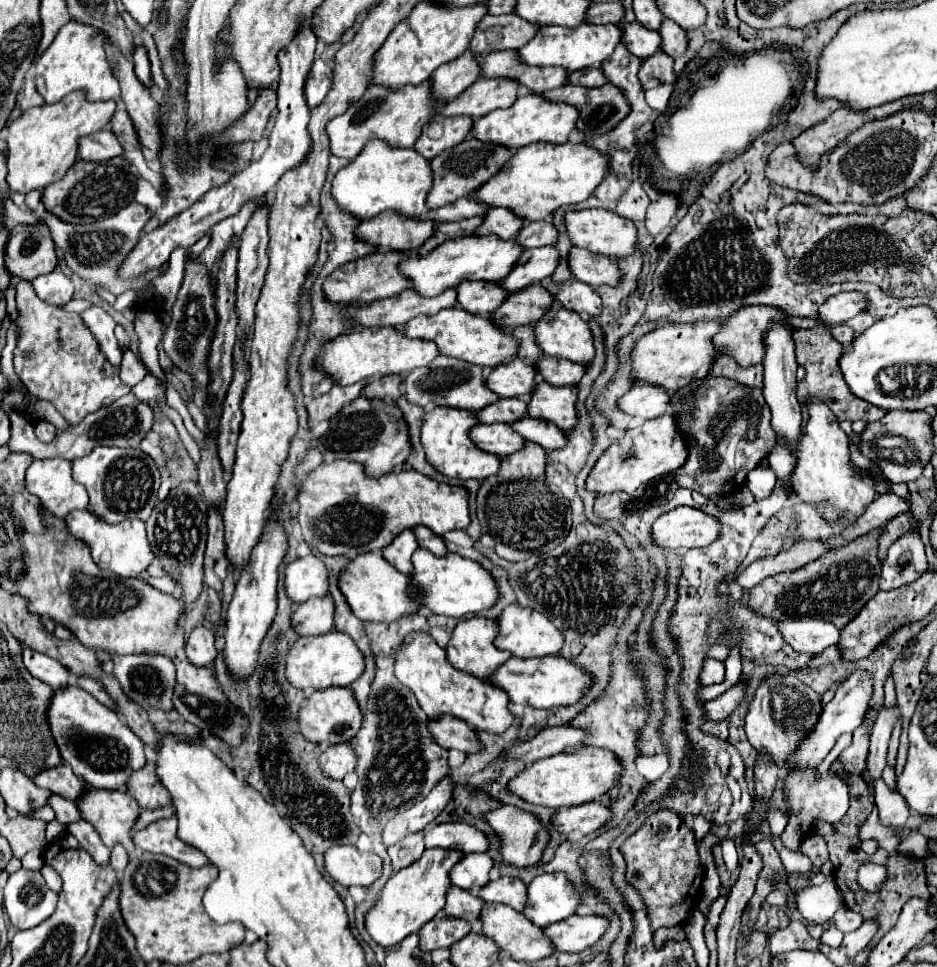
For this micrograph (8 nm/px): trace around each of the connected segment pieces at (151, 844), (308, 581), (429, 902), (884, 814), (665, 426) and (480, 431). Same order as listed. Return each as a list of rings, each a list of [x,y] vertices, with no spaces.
[[[170,817],[170,819],[160,819],[152,825],[148,825],[142,831],[134,833],[134,843],[136,847],[140,847],[142,851],[148,853],[162,853],[168,857],[174,857],[190,867],[204,867],[210,861],[206,859],[206,855],[202,855],[202,851],[198,851],[196,847],[190,847],[188,843],[182,843],[182,839],[178,839],[178,819]]]
[[[312,553],[292,561],[286,567],[286,593],[294,603],[328,595],[328,569],[324,561]]]
[[[426,849],[416,863],[394,873],[382,889],[378,903],[366,913],[366,929],[370,937],[384,947],[392,947],[410,933],[418,931],[426,921],[436,917],[436,913],[442,911],[442,907],[446,905],[446,891],[450,889],[450,871],[462,857],[464,855],[460,851]]]
[[[874,779],[874,791],[876,791],[876,806],[882,824],[894,827],[894,831],[904,829],[910,817],[910,809],[904,797],[900,793],[890,791],[882,779]]]
[[[662,415],[634,429],[628,429],[626,435],[596,461],[594,469],[586,479],[586,489],[596,493],[612,493],[612,491],[634,493],[642,483],[658,475],[672,473],[678,467],[682,467],[682,463],[686,463],[686,439],[682,439],[682,433],[678,431],[674,417]]]
[[[492,423],[492,425],[476,425],[470,431],[470,439],[488,453],[494,453],[498,457],[512,455],[514,451],[520,451],[526,439],[522,439],[512,425],[506,423]]]

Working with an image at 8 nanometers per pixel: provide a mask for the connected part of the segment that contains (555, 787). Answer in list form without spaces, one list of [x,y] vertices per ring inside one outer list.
[[[580,747],[570,753],[560,753],[532,763],[528,769],[510,779],[510,791],[534,805],[550,809],[566,809],[600,799],[604,793],[608,793],[612,787],[618,785],[620,775],[622,775],[622,763],[618,755],[600,747]]]

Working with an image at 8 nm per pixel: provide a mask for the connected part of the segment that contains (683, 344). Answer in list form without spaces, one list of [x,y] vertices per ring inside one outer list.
[[[716,319],[710,323],[666,325],[650,331],[634,345],[632,377],[638,381],[660,385],[666,391],[676,391],[678,387],[686,387],[686,383],[692,383],[694,379],[704,379],[706,375],[710,375],[710,367],[714,365],[714,359],[718,359],[718,355],[722,353],[712,343],[712,337],[718,333],[720,325],[722,321]]]

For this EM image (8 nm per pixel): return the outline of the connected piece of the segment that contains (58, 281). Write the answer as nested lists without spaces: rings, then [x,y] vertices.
[[[52,271],[50,275],[40,275],[32,281],[36,293],[40,299],[44,299],[50,305],[64,305],[72,299],[72,281],[58,271]]]

